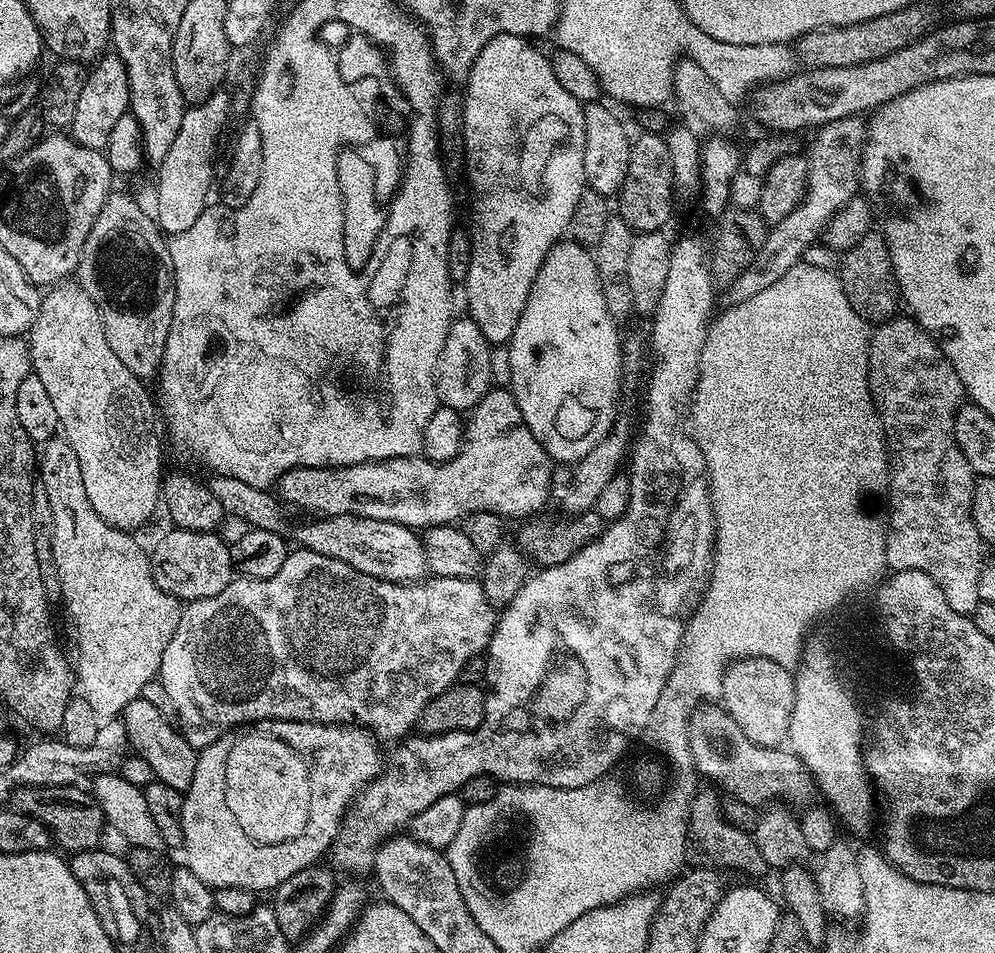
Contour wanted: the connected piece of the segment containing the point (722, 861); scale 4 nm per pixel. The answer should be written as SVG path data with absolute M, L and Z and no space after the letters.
M710 786L693 793L689 801L687 842L684 847L685 863L695 868L725 870L733 867L750 876L769 873L768 863L758 850L755 837L725 819L721 795Z

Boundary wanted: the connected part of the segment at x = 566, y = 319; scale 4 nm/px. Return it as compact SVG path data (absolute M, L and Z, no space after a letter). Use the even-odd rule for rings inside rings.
M571 238L561 239L546 254L546 262L538 270L538 278L534 278L526 310L522 310L522 318L518 318L518 326L507 343L512 397L518 402L518 410L522 410L526 426L530 426L530 434L538 438L557 465L572 466L586 458L606 438L616 421L616 403L620 400L624 375L622 335L616 328L619 328L617 321L610 318L606 298L602 298L595 255Z

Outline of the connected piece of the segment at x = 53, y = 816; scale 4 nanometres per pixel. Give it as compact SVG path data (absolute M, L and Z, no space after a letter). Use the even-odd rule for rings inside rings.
M80 786L67 787L20 787L12 791L11 811L21 812L48 827L55 847L65 853L85 852L101 847L106 831L106 821L99 802L91 791L83 792Z

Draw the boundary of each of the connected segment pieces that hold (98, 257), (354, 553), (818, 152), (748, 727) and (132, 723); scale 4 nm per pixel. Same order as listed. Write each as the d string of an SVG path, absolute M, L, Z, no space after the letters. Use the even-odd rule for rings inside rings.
M116 190L108 195L102 210L98 210L98 218L94 218L90 234L86 234L86 246L82 246L75 270L80 287L90 294L94 306L98 306L110 350L114 350L115 356L122 361L122 366L126 366L126 370L130 370L130 374L145 382L157 379L174 318L176 279L168 246L164 232L149 213L148 216L144 213L143 206L134 197Z
M214 474L210 478L206 482L208 489L221 503L225 515L244 521L249 527L278 534L293 545L306 548L312 553L338 558L352 569L379 580L417 583L429 571L424 542L415 529L404 527L400 523L386 522L384 519L362 518L358 515L321 517L313 519L314 522L294 526L286 520L283 507L276 501L275 495L267 489L252 487L233 476Z
M851 116L825 124L815 133L812 149L806 152L808 162L808 188L804 192L802 202L793 212L786 214L782 222L771 225L766 242L756 250L756 257L738 274L732 284L727 285L729 305L741 304L754 294L766 290L773 282L778 282L786 270L805 259L804 251L815 240L824 235L824 227L850 202L850 198L858 195L860 188L860 157L866 143L866 124L863 119Z
M747 656L745 660L734 660L724 672L722 682L722 706L742 726L742 734L750 738L763 748L776 748L785 743L790 726L790 714L794 710L794 694L796 682L793 673L789 669L778 666L778 662L772 662L770 658L754 658Z
M142 699L131 700L124 707L122 721L128 735L127 747L135 755L146 758L146 762L150 762L156 779L161 780L166 786L174 786L174 790L182 794L187 792L190 782L194 782L194 766L198 752L190 746L190 742L179 727L171 719L164 717L162 711L153 703Z

